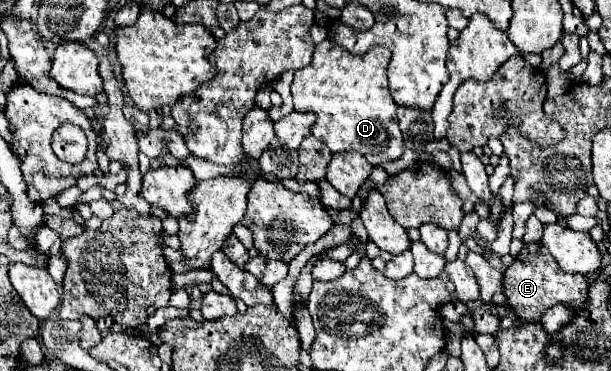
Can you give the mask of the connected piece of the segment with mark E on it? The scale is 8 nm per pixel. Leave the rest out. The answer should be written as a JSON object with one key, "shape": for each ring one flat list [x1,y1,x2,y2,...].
{"shape":[[524,244,514,264,504,272,506,302,516,312,516,316,524,322,538,322,540,316,556,304,570,306,576,312,584,310,588,304,588,288,590,282,582,274,562,272,542,244]]}

